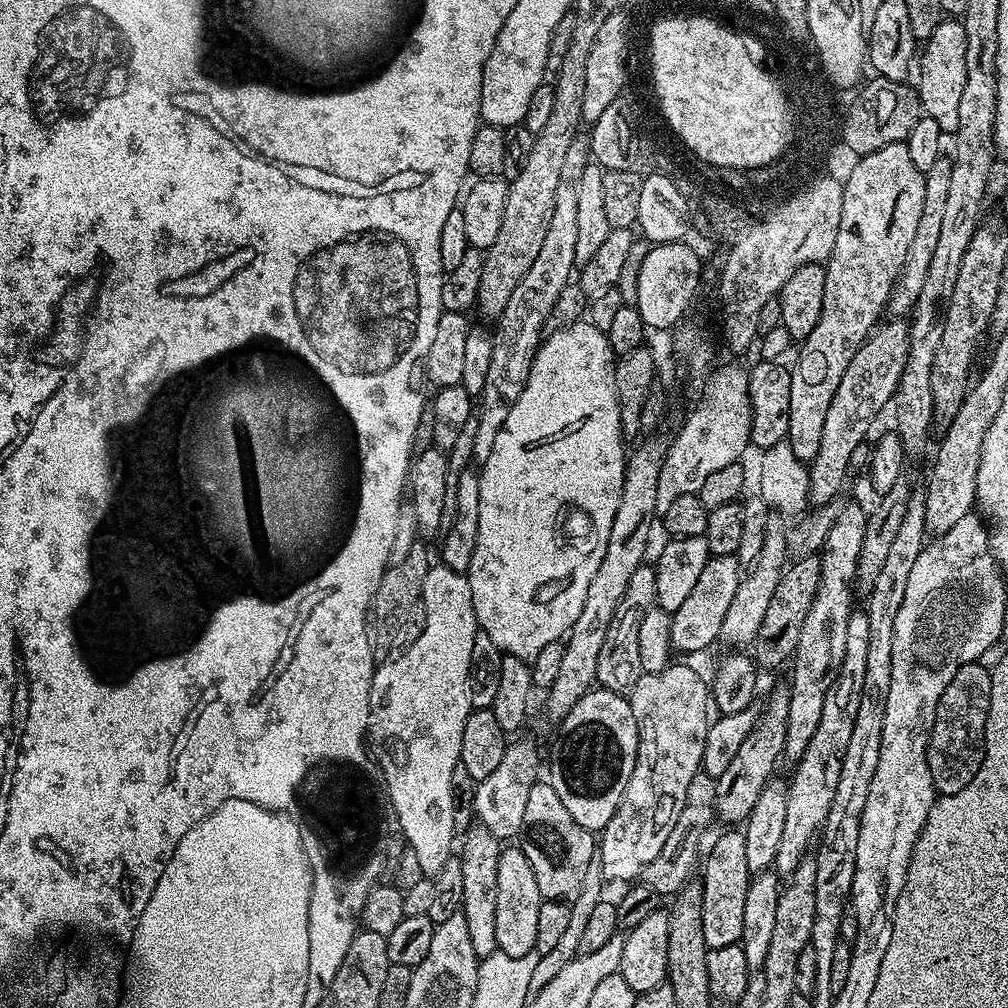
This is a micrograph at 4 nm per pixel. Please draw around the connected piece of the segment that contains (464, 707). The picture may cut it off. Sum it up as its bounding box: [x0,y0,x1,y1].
[368,564,478,877]

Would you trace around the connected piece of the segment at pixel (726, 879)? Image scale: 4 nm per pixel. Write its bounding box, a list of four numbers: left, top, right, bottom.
[702,830,750,949]

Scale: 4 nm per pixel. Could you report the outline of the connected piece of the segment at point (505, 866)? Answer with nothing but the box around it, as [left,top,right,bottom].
[496,847,542,958]

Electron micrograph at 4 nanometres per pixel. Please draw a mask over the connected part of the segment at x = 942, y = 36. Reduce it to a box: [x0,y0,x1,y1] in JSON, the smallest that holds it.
[918,18,966,134]

